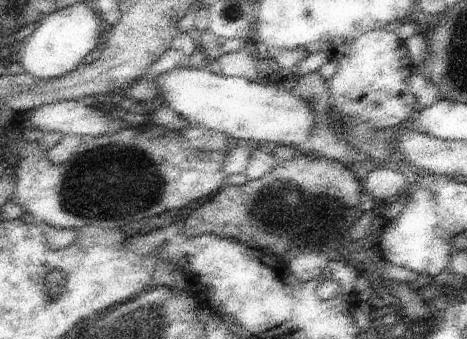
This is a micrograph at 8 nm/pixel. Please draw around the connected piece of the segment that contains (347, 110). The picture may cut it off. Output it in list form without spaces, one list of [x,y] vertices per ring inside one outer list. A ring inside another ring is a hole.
[[[385,28],[365,32],[352,41],[348,52],[338,61],[334,76],[327,80],[331,96],[330,105],[344,116],[356,116],[362,124],[370,122],[384,130],[399,130],[401,126],[407,125],[408,118],[416,110],[416,97],[410,88],[410,76],[414,69],[406,44],[394,32]]]

